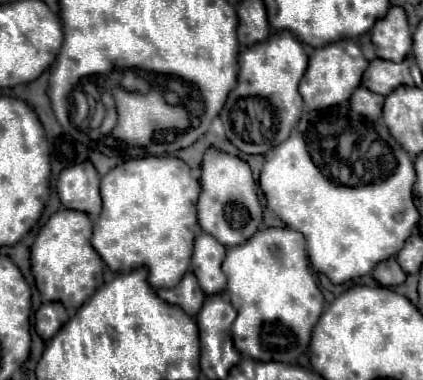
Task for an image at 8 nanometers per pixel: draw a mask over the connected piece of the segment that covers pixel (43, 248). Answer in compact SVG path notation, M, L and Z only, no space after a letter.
M57 210L39 230L31 246L31 272L35 254L35 284L49 302L61 302L69 310L77 310L103 282L103 260L89 244L91 220L79 210Z

